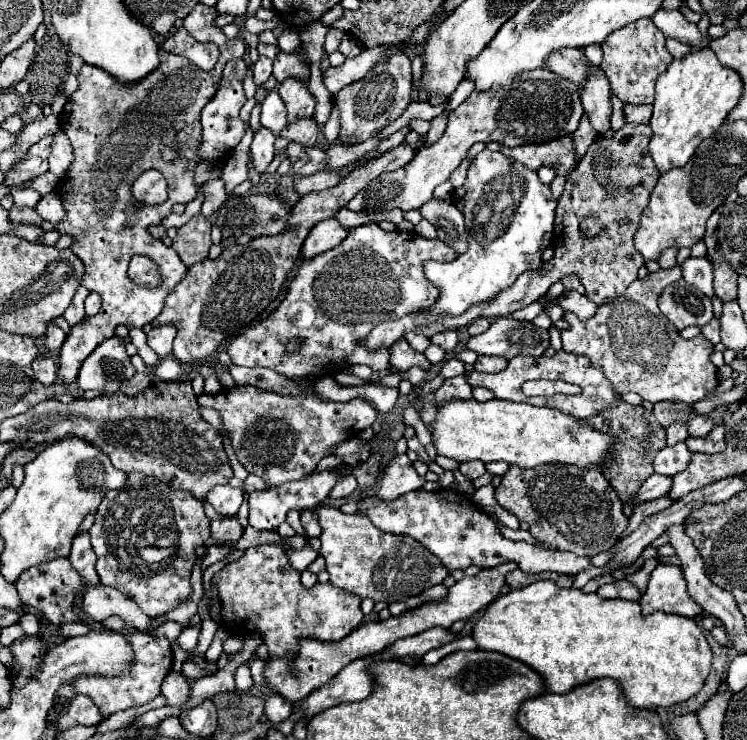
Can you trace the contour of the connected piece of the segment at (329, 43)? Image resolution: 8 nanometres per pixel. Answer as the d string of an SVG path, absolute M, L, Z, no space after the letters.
M331 28L331 30L329 30L329 34L327 34L327 38L325 38L325 52L327 52L327 54L335 52L335 50L339 48L339 44L341 44L343 36L345 36L345 32L343 32L343 30L339 30L339 28Z

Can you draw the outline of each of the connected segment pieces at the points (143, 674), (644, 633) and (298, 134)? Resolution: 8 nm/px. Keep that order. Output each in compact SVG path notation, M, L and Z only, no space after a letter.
M125 632L125 638L133 644L133 650L135 650L133 668L129 668L129 672L125 672L125 676L115 676L115 678L79 676L73 684L61 686L57 692L57 698L65 700L65 696L69 696L69 692L85 692L85 696L89 696L93 702L101 704L101 710L105 712L105 718L107 718L113 712L127 710L131 706L143 706L145 702L159 696L161 680L171 672L171 664L173 664L173 652L171 652L169 640L153 638L149 634L129 634L129 632Z
M537 580L533 584L529 584L527 588L521 588L521 590L511 590L509 594L503 594L499 598L495 598L487 608L485 608L485 614L475 622L475 626L471 628L471 638L477 642L477 648L479 650L493 650L493 652L499 652L499 654L505 654L509 658L517 658L529 666L533 666L543 678L545 678L545 684L549 688L549 692L557 692L557 694L565 694L573 688L582 685L588 681L592 681L599 678L613 678L617 680L621 686L623 686L623 692L625 696L629 698L629 704L635 706L635 708L659 708L659 706L673 706L673 704L679 704L687 698L691 698L693 694L697 694L703 684L705 684L705 678L709 676L711 672L711 648L703 636L703 632L699 630L697 622L693 618L683 618L683 616L675 616L675 614L665 614L665 612L653 612L649 616L643 616L641 614L641 608L639 608L639 602L631 602L631 600L605 600L605 598L599 598L595 592L593 594L585 594L577 588L559 588L553 580Z
M297 118L285 128L285 132L281 132L281 136L287 138L289 142L301 140L301 144L309 144L309 146L315 144L317 134L319 134L319 126L313 118Z

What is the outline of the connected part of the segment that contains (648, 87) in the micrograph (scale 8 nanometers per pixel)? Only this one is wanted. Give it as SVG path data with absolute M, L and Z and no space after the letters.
M651 18L637 20L637 24L629 24L613 36L607 36L603 48L601 70L611 82L611 92L623 104L653 104L655 100L655 82L665 72L665 68L673 62L673 56L665 48L663 32L651 22Z

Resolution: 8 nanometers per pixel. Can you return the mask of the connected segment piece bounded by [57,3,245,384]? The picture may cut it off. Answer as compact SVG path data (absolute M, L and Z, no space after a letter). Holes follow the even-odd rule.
M198 3L189 15L183 19L183 26L189 33L197 33L199 36L205 36L205 38L199 38L199 40L209 40L209 42L215 42L219 46L219 62L215 64L213 70L205 72L201 68L197 68L191 60L183 58L183 56L177 56L177 54L171 54L171 52L165 52L165 50L159 50L159 66L149 72L145 78L137 80L137 82L119 82L115 76L111 76L109 72L101 70L101 68L95 68L91 64L85 64L81 68L81 74L79 74L79 82L81 82L81 88L69 98L69 102L65 104L63 112L59 114L59 122L61 122L61 128L63 132L69 136L71 144L73 144L73 154L75 154L75 160L65 176L65 180L61 182L61 198L65 202L65 210L67 210L67 216L57 224L57 230L61 234L71 234L75 236L75 244L71 246L71 250L83 260L85 264L85 276L81 280L81 284L93 292L97 292L101 298L103 298L103 306L99 310L97 316L93 318L85 318L81 320L81 324L73 326L73 330L69 332L65 344L61 346L61 354L59 354L59 376L61 380L65 380L67 384L71 384L75 378L77 378L77 372L83 364L83 360L107 338L113 336L113 330L115 326L123 324L127 328L143 328L145 324L149 324L151 320L155 320L159 316L159 312L163 310L163 304L165 304L165 298L167 294L171 292L171 288L185 276L187 272L187 266L181 264L181 258L177 256L177 252L173 252L173 248L165 246L161 240L155 240L149 236L147 228L151 224L161 224L161 220L171 212L171 206L177 204L177 202L191 202L195 196L197 196L197 186L193 184L193 170L199 162L199 156L197 156L197 148L201 144L201 124L199 124L199 114L203 110L203 106L213 98L215 90L217 90L217 84L221 80L221 72L225 68L225 64L231 60L231 58L237 58L237 56L243 56L245 54L245 44L243 40L237 36L237 38L227 38L217 26L215 26L215 19L218 16L215 7L207 7L204 4ZM175 122L183 122L185 126L175 134L175 158L169 162L163 158L161 150L163 150L163 136L167 134L165 130L171 128L171 124ZM149 168L155 168L159 170L167 184L169 184L169 198L165 204L157 206L157 208L149 208L149 206L139 206L131 196L129 196L129 188L133 184L133 180L149 170ZM131 256L147 256L151 258L157 268L159 268L159 274L161 274L161 284L157 288L143 288L139 284L135 284L129 276L127 276L127 266L129 266L129 260Z

